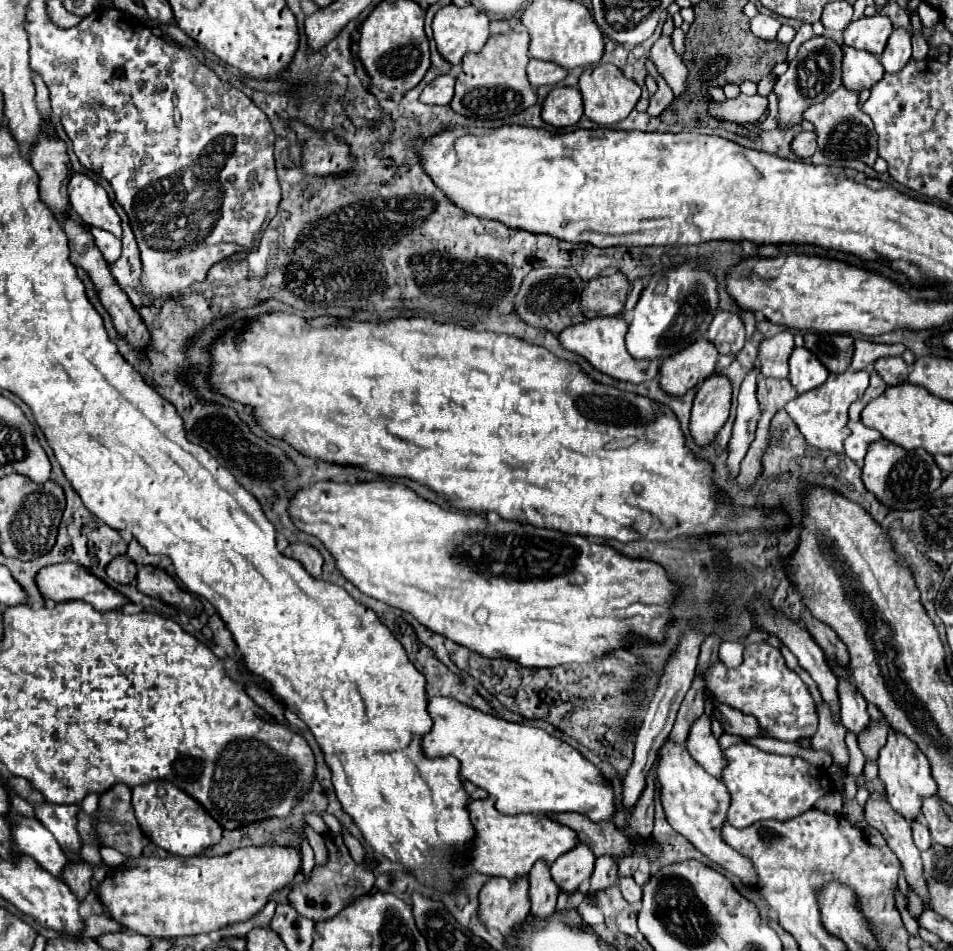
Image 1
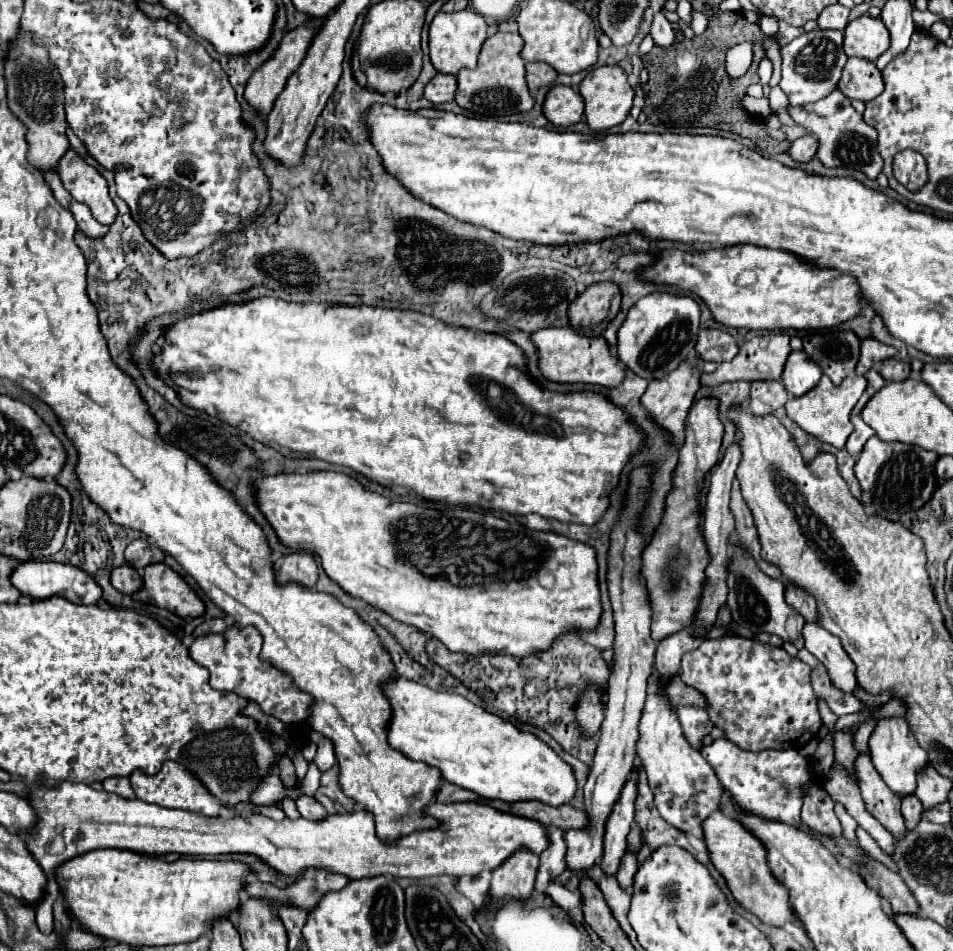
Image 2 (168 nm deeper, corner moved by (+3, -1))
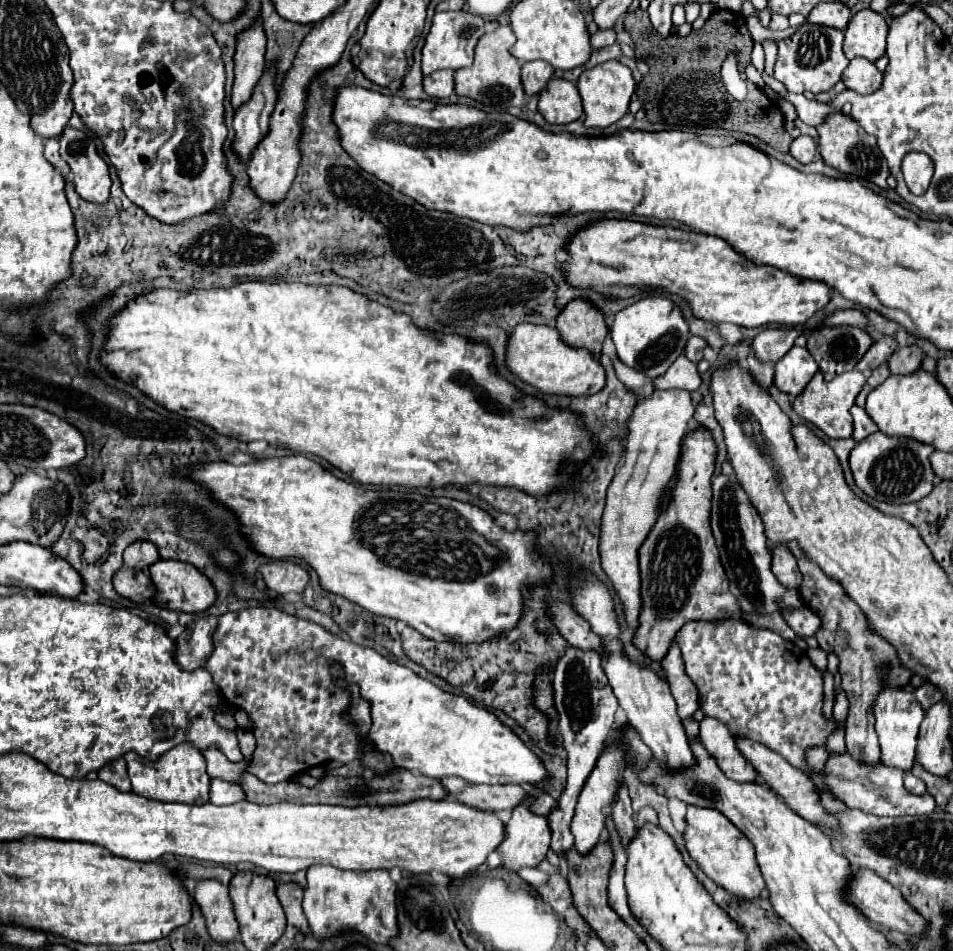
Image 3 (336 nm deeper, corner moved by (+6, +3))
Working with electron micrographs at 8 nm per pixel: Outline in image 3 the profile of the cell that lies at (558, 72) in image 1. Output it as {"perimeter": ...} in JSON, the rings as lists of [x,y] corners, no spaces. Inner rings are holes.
{"perimeter":[[[529,61],[523,65],[523,87],[527,95],[539,93],[553,77],[553,67],[545,61]]]}

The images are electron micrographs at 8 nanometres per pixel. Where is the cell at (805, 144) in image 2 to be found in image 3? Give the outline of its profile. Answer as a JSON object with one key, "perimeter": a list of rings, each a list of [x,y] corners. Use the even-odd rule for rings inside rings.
{"perimeter":[[[797,137],[793,143],[791,143],[791,151],[789,151],[799,163],[811,163],[817,155],[817,143],[811,139],[811,137]]]}

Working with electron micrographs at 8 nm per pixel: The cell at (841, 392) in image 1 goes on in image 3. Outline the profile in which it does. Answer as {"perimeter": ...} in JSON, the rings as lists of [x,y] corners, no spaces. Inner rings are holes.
{"perimeter":[[[859,371],[843,373],[843,375],[835,377],[833,381],[825,381],[821,377],[821,373],[817,373],[813,377],[813,381],[809,381],[805,391],[795,397],[793,411],[799,417],[803,417],[805,421],[809,421],[811,425],[819,427],[827,437],[831,437],[831,439],[847,439],[853,433],[853,419],[851,419],[849,409],[853,407],[855,397],[859,395],[863,385],[865,385],[865,375],[859,373]]]}

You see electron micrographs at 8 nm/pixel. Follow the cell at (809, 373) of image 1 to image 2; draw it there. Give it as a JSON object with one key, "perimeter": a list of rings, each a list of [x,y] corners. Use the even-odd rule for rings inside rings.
{"perimeter":[[[792,351],[782,373],[782,383],[788,393],[800,397],[808,393],[820,381],[820,377],[820,367],[804,351]]]}

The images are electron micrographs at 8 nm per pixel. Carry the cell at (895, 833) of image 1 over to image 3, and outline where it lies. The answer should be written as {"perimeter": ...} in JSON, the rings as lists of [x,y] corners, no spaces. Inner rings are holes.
{"perimeter":[[[791,543],[789,549],[797,557],[799,569],[803,573],[803,585],[801,585],[801,597],[807,607],[813,607],[815,613],[821,617],[821,631],[817,633],[819,647],[825,653],[835,653],[839,657],[839,673],[841,673],[841,683],[843,691],[847,693],[849,699],[849,717],[847,717],[847,727],[845,727],[845,739],[847,739],[847,749],[857,757],[857,761],[865,761],[865,765],[877,765],[879,761],[879,743],[877,743],[877,733],[873,729],[875,717],[873,717],[873,701],[877,699],[877,693],[881,693],[883,685],[909,685],[911,671],[903,669],[899,665],[895,649],[883,641],[879,635],[873,635],[867,629],[865,615],[861,609],[845,595],[843,587],[829,579],[815,563],[805,559],[797,547],[797,543]]]}

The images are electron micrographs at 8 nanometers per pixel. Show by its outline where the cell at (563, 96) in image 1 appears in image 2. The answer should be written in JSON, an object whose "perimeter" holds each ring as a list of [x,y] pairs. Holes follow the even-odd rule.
{"perimeter":[[[554,85],[546,93],[544,115],[550,123],[558,127],[570,127],[584,117],[582,95],[568,85]]]}

